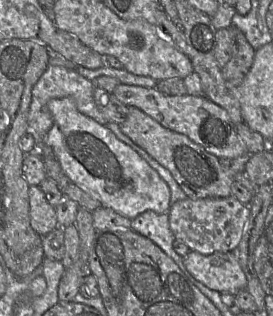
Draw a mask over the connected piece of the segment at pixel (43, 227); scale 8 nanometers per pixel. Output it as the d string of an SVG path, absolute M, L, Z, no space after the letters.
M29 186L30 224L40 236L45 236L58 226L55 207L46 199L38 186Z

